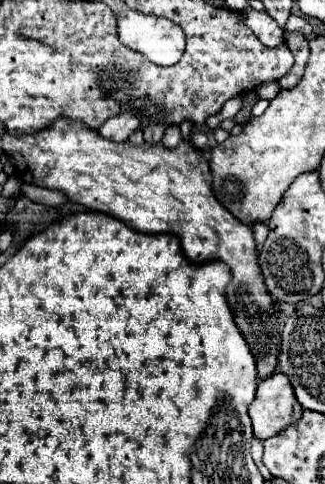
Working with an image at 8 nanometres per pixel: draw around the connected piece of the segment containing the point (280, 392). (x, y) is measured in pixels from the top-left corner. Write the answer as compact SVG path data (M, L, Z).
M278 371L260 381L256 399L248 411L254 427L254 437L266 441L288 425L296 423L304 409L296 401L288 377Z

